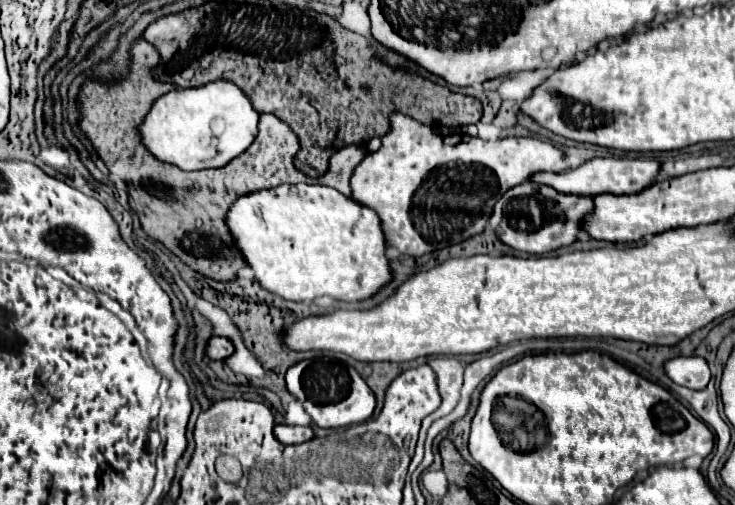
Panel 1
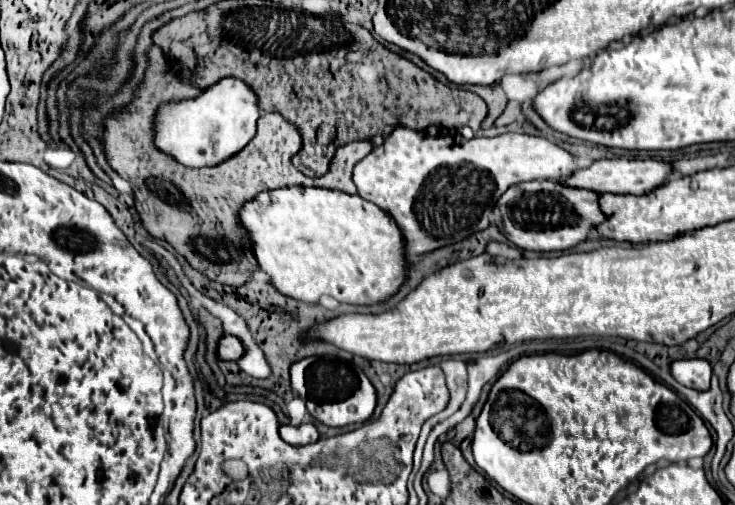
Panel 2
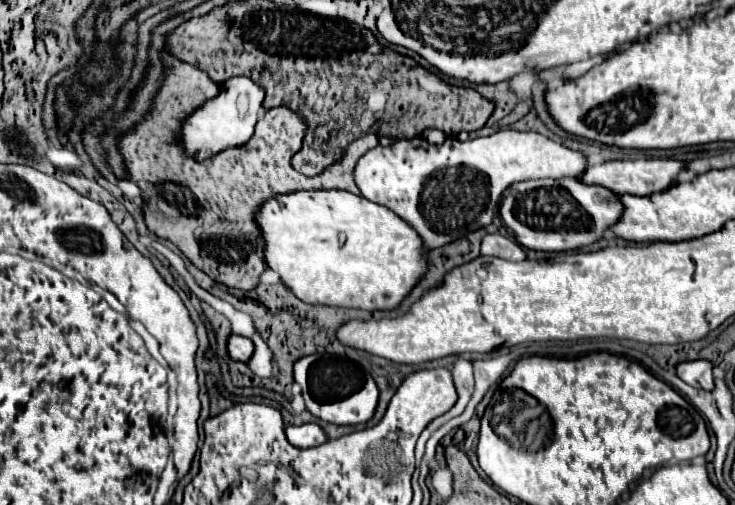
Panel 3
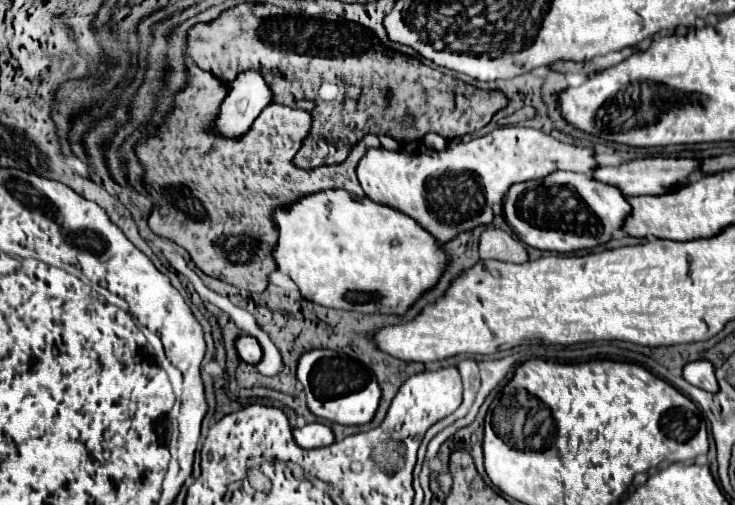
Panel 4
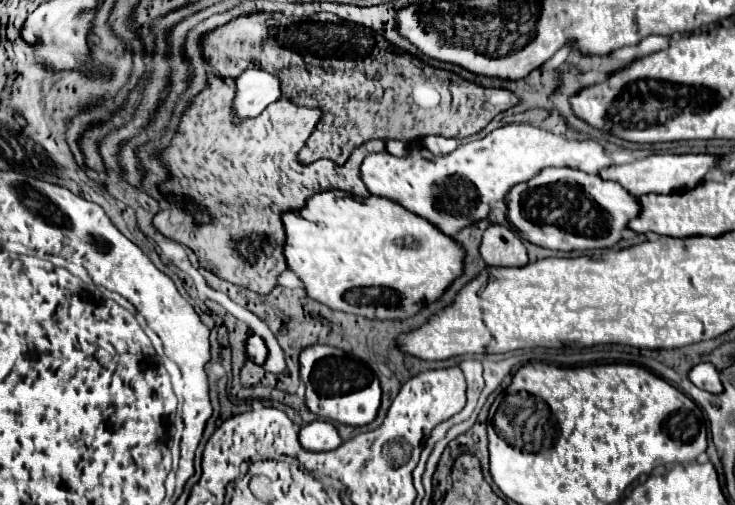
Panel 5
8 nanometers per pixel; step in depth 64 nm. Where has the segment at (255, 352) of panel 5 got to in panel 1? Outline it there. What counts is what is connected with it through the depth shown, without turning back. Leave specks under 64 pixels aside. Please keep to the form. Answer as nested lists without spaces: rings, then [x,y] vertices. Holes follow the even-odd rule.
[[[220,336],[210,338],[210,342],[208,342],[208,356],[210,356],[212,360],[226,360],[226,358],[232,356],[232,354],[234,354],[234,344],[232,344],[232,340],[220,338]]]

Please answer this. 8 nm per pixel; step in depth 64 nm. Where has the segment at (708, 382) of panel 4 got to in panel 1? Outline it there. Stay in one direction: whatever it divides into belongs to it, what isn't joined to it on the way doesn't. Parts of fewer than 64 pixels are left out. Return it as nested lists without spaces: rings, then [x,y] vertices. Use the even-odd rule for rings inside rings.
[[[698,356],[668,360],[666,374],[672,382],[686,386],[686,388],[694,388],[694,390],[702,390],[710,382],[708,362],[704,358],[698,358]]]

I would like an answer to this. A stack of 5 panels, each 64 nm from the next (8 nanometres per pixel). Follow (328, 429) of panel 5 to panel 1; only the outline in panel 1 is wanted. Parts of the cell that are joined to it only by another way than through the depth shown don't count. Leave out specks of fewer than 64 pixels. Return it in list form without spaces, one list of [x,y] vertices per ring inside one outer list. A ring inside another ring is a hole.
[[[280,424],[274,428],[274,434],[282,444],[302,444],[302,442],[308,442],[314,438],[314,430],[310,426]]]

